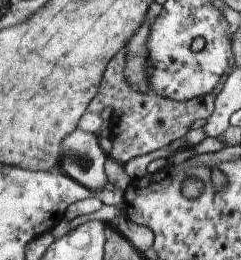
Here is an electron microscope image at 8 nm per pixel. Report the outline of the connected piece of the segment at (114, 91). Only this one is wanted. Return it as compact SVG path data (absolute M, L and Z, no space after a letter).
M125 46L111 61L110 66L106 69L106 74L102 79L99 88L99 95L93 99L93 107L105 105L112 107L111 116L111 141L112 150L109 157L125 164L131 159L141 155L147 155L157 149L167 147L176 139L181 139L189 133L191 125L197 119L208 120L215 113L217 92L221 87L209 95L203 95L191 101L175 101L157 95L151 90L149 93L137 91L125 77L125 67L127 65L127 46Z

